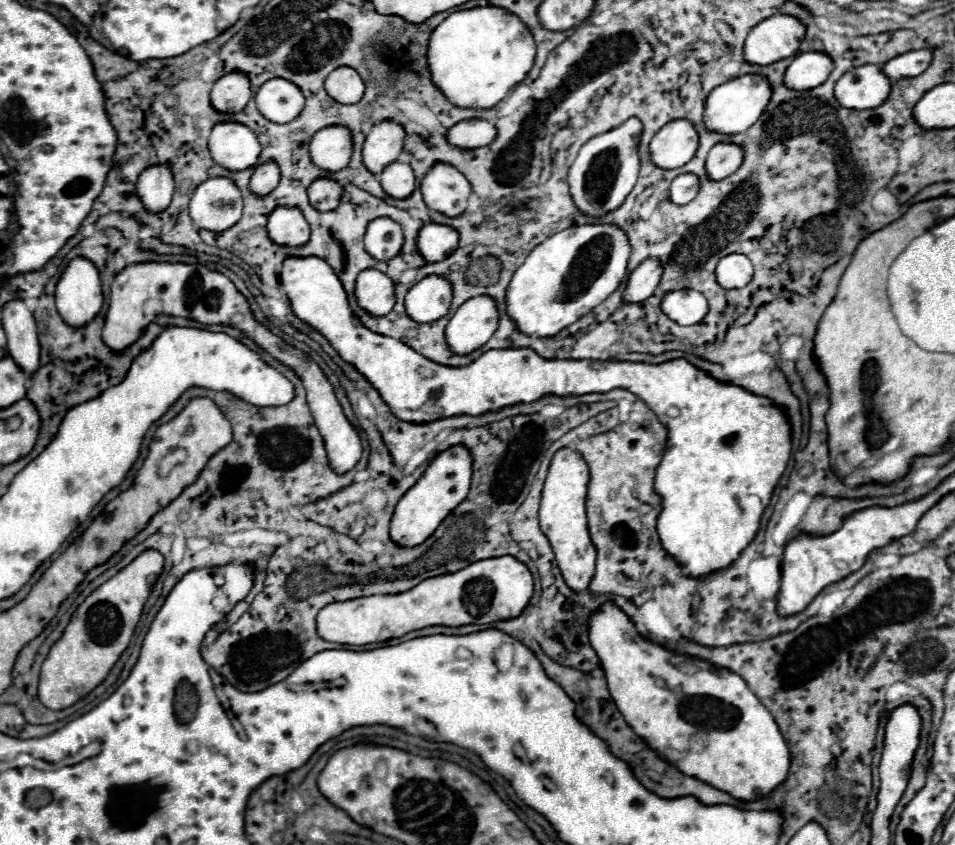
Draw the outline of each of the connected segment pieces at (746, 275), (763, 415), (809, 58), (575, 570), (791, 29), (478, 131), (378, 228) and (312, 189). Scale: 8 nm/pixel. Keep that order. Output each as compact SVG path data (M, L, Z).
M729 254L717 264L715 274L723 288L743 288L753 278L753 264L743 254Z
M287 258L281 270L281 284L291 302L293 314L323 334L335 352L351 366L355 366L369 384L381 394L389 410L405 422L427 424L445 416L479 416L485 412L497 412L513 404L529 404L547 394L553 396L581 396L589 392L609 392L613 388L625 388L637 394L667 428L665 454L657 466L653 488L661 496L661 512L657 516L657 534L665 552L677 560L689 578L703 580L713 572L725 570L737 560L737 556L751 544L759 530L761 514L771 502L771 494L785 472L791 456L791 428L783 408L775 406L769 398L755 396L739 386L723 384L711 378L707 372L695 368L687 360L669 360L663 364L643 362L615 362L615 360L545 360L531 348L505 348L487 350L475 362L463 368L449 368L435 364L413 348L399 340L381 336L365 328L351 312L343 284L335 276L333 268L317 258Z
M803 52L793 58L785 70L785 86L793 90L811 90L827 80L833 62L823 52Z
M561 448L549 466L549 474L545 478L541 508L539 508L539 526L541 532L547 536L557 566L561 568L565 584L575 592L583 592L589 588L589 582L595 574L595 560L597 552L589 536L587 516L585 516L585 498L587 498L587 482L589 482L589 468L583 456L571 448Z
M785 14L771 16L757 24L743 46L745 62L755 66L767 66L783 58L795 56L801 40L805 38L805 26Z
M463 120L455 124L453 128L449 128L445 138L449 144L457 148L473 150L473 148L481 148L493 142L495 134L497 134L495 126L487 120Z
M375 218L367 226L363 244L375 260L391 260L403 246L403 230L391 218Z
M319 178L309 186L307 194L309 194L309 202L313 204L313 208L317 208L319 212L329 212L339 206L341 192L343 188L335 180Z

